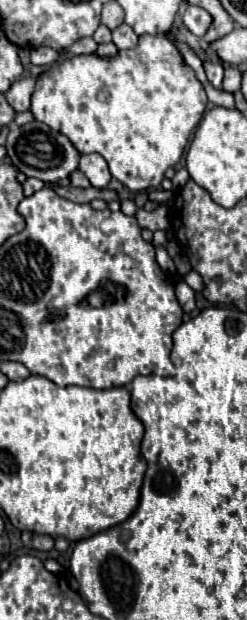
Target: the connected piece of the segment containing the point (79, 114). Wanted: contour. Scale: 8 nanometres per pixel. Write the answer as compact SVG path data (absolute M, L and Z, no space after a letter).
M142 35L134 49L118 51L114 57L98 57L94 53L70 55L44 71L36 81L30 111L36 121L66 135L80 153L100 153L108 161L112 177L130 191L144 191L158 187L166 169L180 161L192 131L204 115L206 103L206 91L194 71L182 61L180 51L164 35Z

